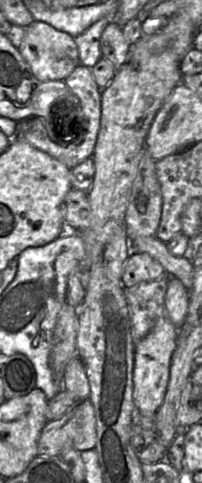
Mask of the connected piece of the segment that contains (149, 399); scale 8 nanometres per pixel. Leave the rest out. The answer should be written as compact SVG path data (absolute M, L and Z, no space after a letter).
M165 315L152 330L135 344L133 371L133 401L136 411L143 417L155 417L161 407L170 379L170 366L176 348L178 328Z

